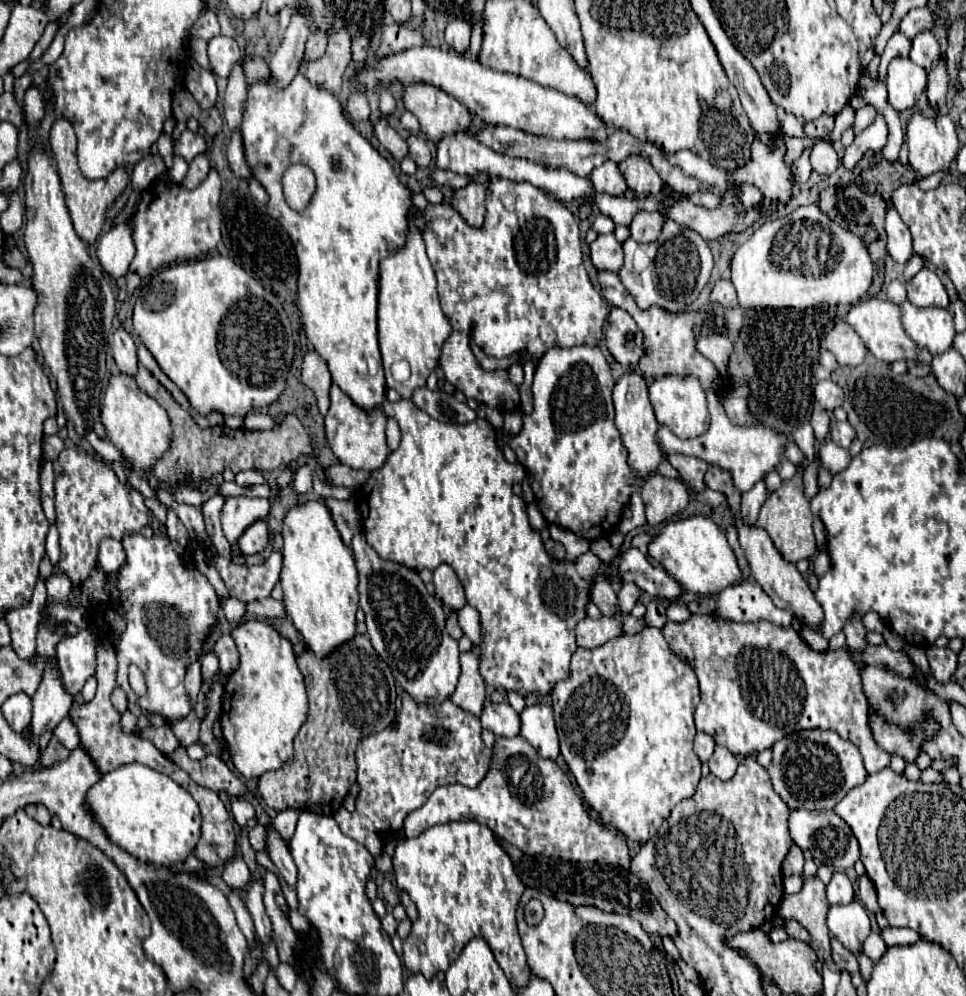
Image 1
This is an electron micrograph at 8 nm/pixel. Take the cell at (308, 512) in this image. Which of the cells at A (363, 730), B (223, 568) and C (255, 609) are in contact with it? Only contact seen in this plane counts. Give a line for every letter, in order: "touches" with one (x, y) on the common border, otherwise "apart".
A: touches (332, 650)
B: touches (281, 566)
C: touches (285, 607)

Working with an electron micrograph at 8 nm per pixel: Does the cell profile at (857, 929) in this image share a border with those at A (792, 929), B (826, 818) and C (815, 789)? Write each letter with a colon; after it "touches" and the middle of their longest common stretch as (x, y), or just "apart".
A: apart
B: apart
C: apart

